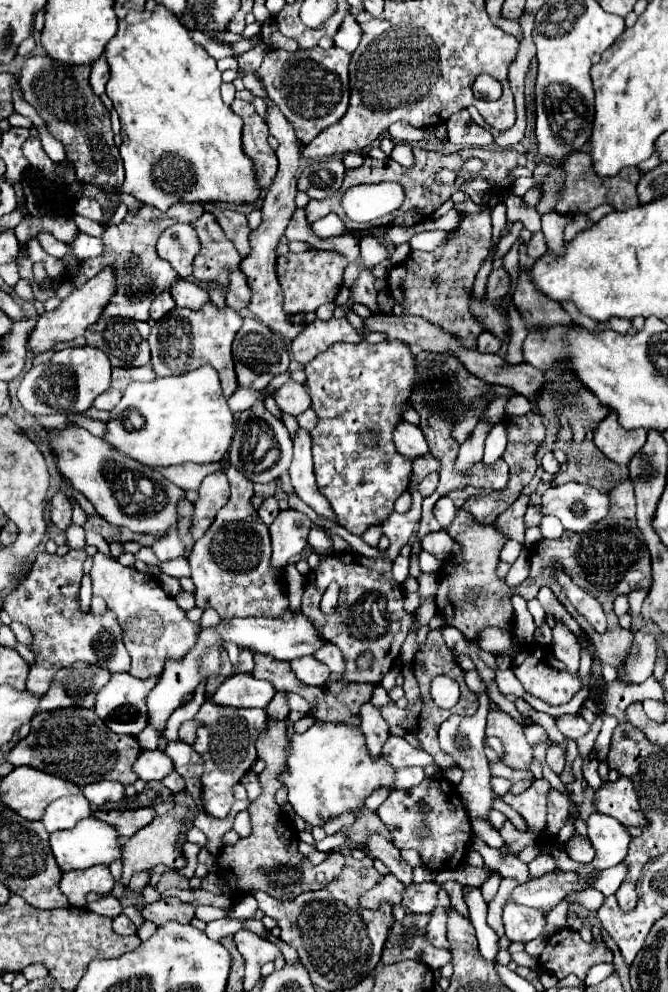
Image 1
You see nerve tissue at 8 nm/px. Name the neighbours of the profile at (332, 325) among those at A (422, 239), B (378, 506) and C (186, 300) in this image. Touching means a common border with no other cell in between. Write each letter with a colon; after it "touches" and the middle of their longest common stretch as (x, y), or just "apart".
A: apart
B: touches (331, 345)
C: apart

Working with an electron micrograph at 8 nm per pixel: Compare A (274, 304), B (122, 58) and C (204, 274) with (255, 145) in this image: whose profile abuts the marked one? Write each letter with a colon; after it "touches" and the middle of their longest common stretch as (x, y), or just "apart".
A: touches (276, 170)
B: touches (243, 147)
C: apart

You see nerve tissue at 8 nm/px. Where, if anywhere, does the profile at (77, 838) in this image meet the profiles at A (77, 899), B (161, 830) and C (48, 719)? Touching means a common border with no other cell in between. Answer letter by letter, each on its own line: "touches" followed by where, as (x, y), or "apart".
A: touches (86, 868)
B: touches (122, 850)
C: apart

